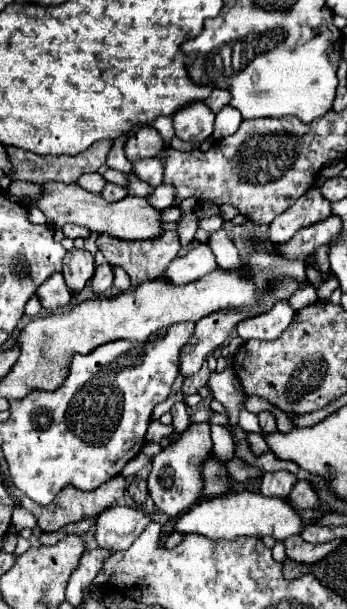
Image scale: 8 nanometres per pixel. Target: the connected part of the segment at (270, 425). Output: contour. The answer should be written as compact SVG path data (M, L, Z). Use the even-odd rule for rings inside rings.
M261 412L259 414L259 426L261 426L261 432L263 434L273 434L277 430L277 424L275 424L275 416L271 412Z

